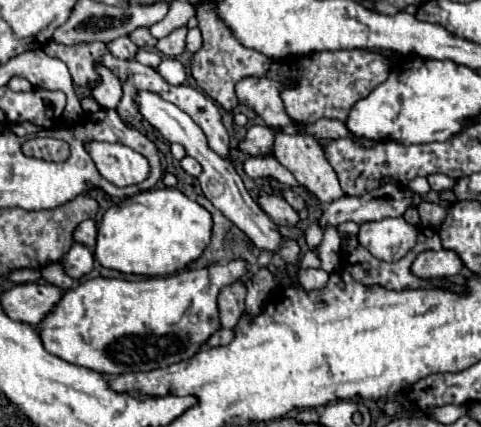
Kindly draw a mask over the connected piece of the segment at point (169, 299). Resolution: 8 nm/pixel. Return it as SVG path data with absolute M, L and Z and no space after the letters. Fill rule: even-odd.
M236 260L226 266L210 266L200 270L184 270L174 276L146 278L146 280L122 280L122 278L92 278L78 288L70 288L54 304L54 308L38 322L38 332L44 348L76 366L100 372L104 376L118 376L126 372L148 372L154 368L166 368L178 360L194 356L202 344L220 330L218 320L218 292L220 288L236 282L246 274L246 262ZM210 272L230 272L230 280L210 280Z

